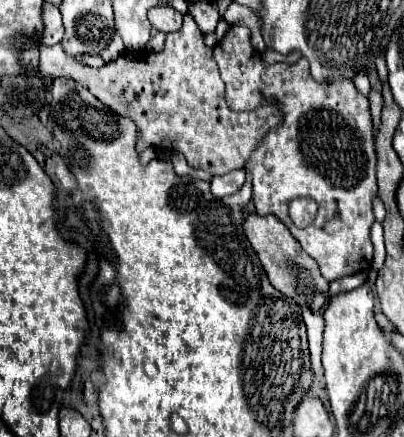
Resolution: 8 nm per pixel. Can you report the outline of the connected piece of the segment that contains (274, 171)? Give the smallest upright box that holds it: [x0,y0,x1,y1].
[214,24,378,282]

